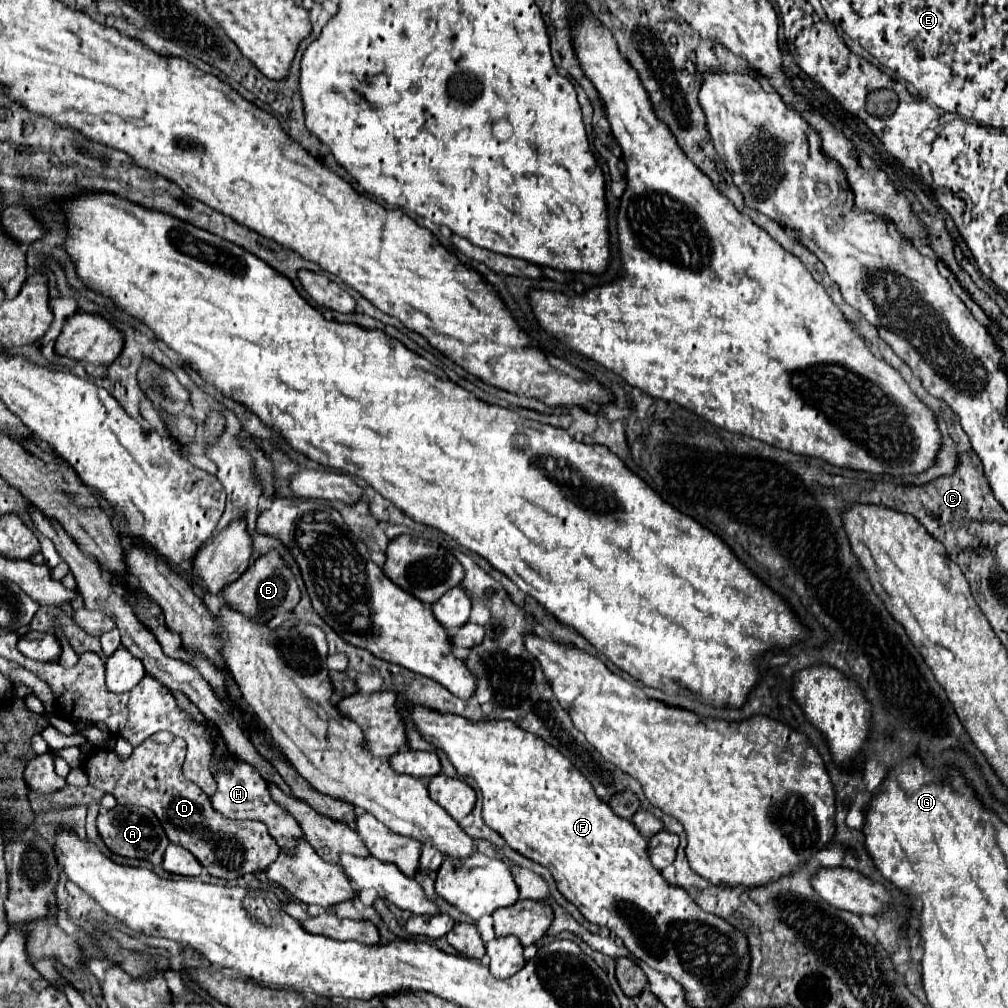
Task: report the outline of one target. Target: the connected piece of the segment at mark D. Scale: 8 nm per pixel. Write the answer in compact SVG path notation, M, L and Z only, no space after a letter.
M160 731L138 745L130 759L120 761L110 749L96 749L84 761L84 771L96 789L112 793L120 805L142 805L156 813L168 839L188 849L204 869L220 879L236 879L258 869L266 869L280 847L262 821L228 819L212 807L210 797L182 773L186 743L172 733Z

